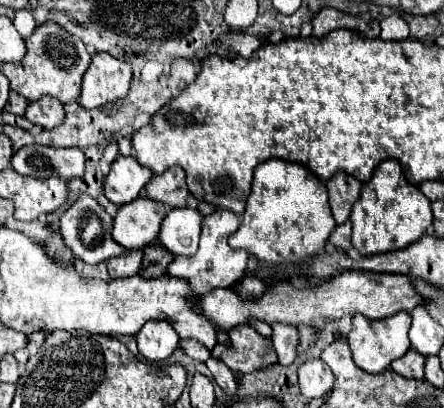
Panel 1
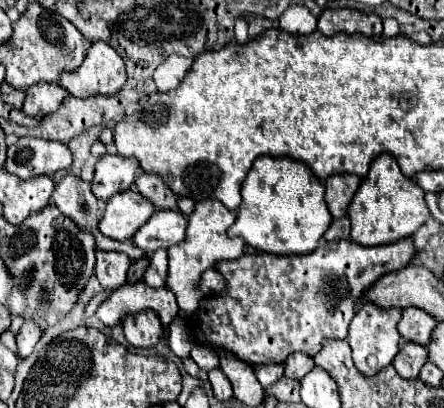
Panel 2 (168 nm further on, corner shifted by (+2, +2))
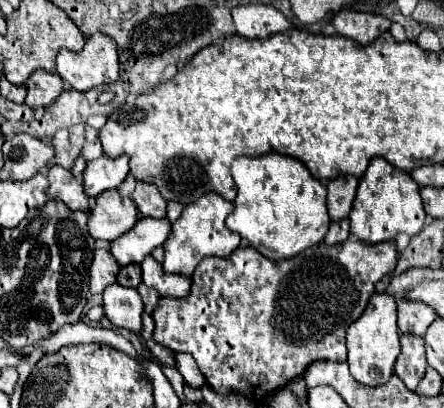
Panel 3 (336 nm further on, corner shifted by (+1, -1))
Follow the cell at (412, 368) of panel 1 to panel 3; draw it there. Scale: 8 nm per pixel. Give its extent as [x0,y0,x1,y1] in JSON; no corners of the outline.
[395,334,425,390]

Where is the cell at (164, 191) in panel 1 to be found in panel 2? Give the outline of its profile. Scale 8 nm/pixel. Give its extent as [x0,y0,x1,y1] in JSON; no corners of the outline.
[134,171,178,209]

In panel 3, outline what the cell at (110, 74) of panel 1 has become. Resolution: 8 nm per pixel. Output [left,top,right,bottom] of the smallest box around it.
[57,34,119,92]

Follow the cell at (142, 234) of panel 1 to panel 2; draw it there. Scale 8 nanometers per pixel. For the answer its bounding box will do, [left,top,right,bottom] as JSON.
[98,191,154,241]

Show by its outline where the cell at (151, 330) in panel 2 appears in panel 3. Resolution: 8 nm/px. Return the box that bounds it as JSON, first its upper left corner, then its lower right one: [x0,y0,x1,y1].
[103,284,143,334]

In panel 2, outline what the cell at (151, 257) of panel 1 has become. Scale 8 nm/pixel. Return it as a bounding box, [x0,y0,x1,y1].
[128,257,150,283]

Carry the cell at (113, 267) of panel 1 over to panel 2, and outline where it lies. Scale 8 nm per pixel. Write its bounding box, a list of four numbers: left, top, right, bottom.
[94,251,130,289]

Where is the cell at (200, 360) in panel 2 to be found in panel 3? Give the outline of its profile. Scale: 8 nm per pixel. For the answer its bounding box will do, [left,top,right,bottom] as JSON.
[177,354,205,388]

